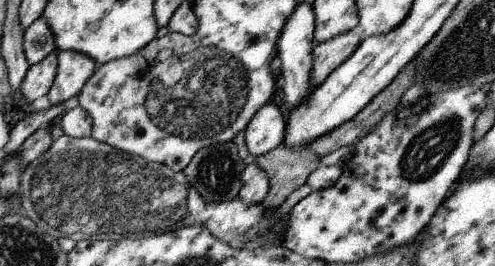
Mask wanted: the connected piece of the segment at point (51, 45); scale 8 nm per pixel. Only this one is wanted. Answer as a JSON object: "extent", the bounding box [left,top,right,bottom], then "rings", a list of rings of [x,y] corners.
{"extent":[23,19,58,66],"rings":[[[44,19],[35,20],[23,32],[23,51],[30,66],[39,63],[50,53],[58,51],[55,33],[50,30]]]}

